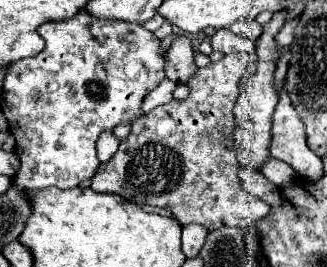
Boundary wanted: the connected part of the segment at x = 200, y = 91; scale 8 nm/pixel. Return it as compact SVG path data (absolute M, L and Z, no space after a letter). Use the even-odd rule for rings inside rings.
M227 54L221 62L213 62L207 68L199 68L199 72L189 80L189 98L157 106L143 120L137 120L137 124L131 126L131 134L127 136L127 140L121 142L119 152L107 164L99 166L99 170L93 176L91 188L95 192L119 194L133 202L147 202L153 206L167 208L181 222L181 226L201 224L209 230L217 230L221 226L249 228L255 222L259 222L271 208L263 200L251 196L241 186L237 150L233 140L233 106L239 98L239 84L243 76L247 76L253 70L253 66L253 54Z

